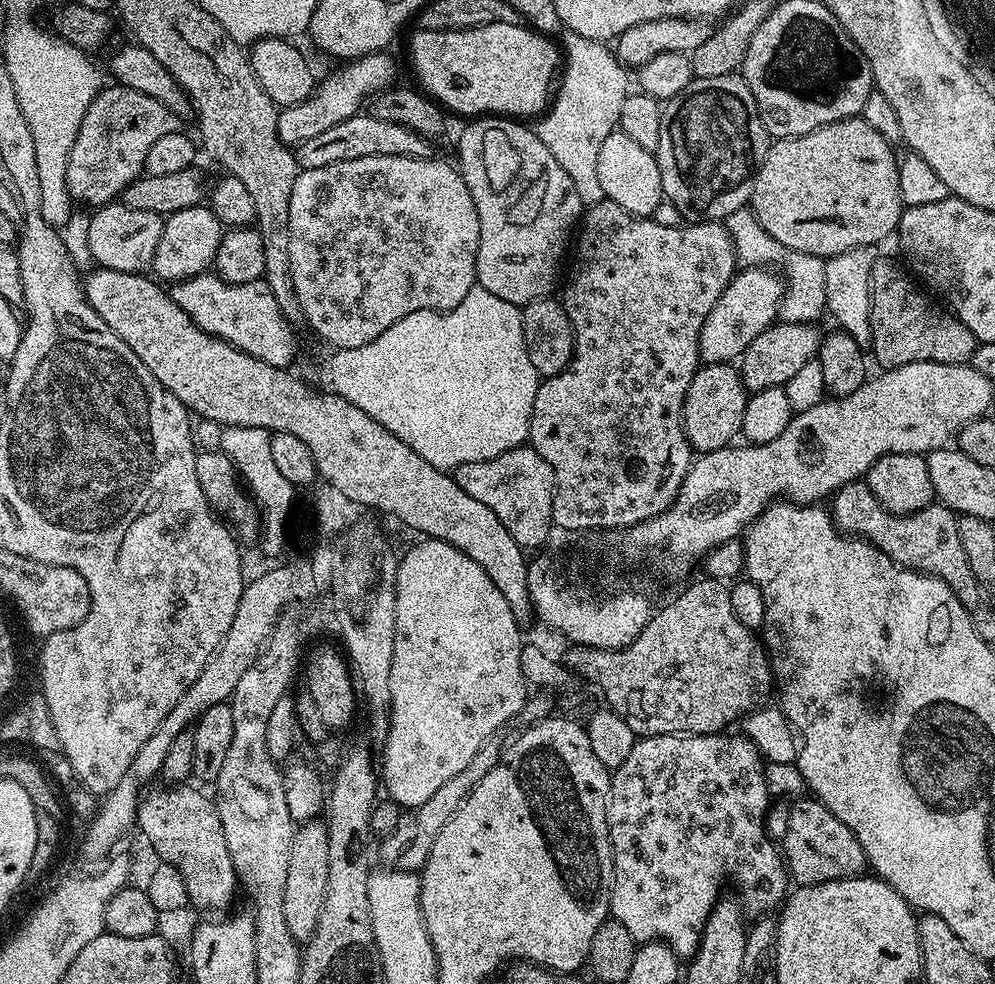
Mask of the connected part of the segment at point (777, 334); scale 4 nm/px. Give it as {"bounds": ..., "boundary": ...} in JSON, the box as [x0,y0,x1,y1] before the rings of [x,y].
{"bounds":[738,322,822,393],"boundary":[[[773,322],[750,346],[744,351],[738,364],[740,377],[744,379],[744,387],[749,393],[761,392],[767,388],[779,388],[790,382],[802,366],[813,363],[820,350],[822,332],[816,329],[815,323],[811,324],[786,324]]]}

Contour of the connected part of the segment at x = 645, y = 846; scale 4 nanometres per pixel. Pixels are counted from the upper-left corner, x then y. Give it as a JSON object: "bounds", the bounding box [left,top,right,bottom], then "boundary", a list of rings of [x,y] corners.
{"bounds":[608,734,790,958],"boundary":[[[677,734],[637,739],[626,762],[611,773],[608,785],[608,837],[612,843],[611,919],[626,926],[635,941],[666,943],[681,958],[695,956],[708,915],[721,899],[720,879],[724,872],[729,872],[740,883],[739,895],[749,913],[771,913],[768,911],[772,907],[775,909],[789,891],[790,877],[781,849],[768,841],[768,832],[764,829],[770,801],[765,761],[743,735],[728,735]]]}

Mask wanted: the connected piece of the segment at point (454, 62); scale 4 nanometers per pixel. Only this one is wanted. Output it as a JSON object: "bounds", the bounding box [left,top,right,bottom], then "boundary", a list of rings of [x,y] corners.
{"bounds":[408,23,562,118],"boundary":[[[523,23],[518,26],[510,26],[509,24],[487,24],[486,26],[478,26],[477,28],[451,28],[445,32],[425,28],[423,30],[416,30],[416,33],[413,34],[412,41],[408,44],[408,56],[412,59],[412,72],[416,75],[417,80],[415,83],[419,85],[431,99],[443,105],[445,109],[453,108],[454,111],[461,112],[462,115],[468,116],[464,118],[476,118],[481,114],[499,114],[504,118],[524,118],[520,116],[532,116],[535,112],[540,114],[545,111],[546,105],[550,100],[550,93],[554,88],[552,79],[555,78],[556,80],[558,76],[558,66],[556,70],[556,63],[558,63],[558,65],[561,63],[562,56],[558,51],[557,45],[552,45],[548,40],[551,39],[549,39],[547,35],[537,32],[525,26]]]}

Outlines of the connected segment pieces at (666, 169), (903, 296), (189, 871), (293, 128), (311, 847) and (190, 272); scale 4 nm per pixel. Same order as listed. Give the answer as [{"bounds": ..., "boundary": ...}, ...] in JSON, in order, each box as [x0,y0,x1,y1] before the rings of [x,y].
[{"bounds":[654,75,770,222],"boundary":[[[739,75],[718,78],[694,78],[674,99],[663,105],[660,137],[654,149],[662,174],[665,201],[673,203],[681,217],[696,222],[724,222],[730,214],[745,207],[752,199],[752,181],[756,169],[768,153],[770,137],[764,129],[754,94]]]},{"bounds":[870,258,978,370],"boundary":[[[878,258],[870,270],[870,352],[876,355],[877,362],[881,364],[879,367],[887,370],[910,362],[968,364],[978,347],[974,334],[970,334],[970,330],[966,330],[964,323],[951,311],[935,308],[923,296],[925,293],[917,287],[913,277],[901,268],[892,260]]]},{"bounds":[136,786,238,908],"boundary":[[[168,786],[172,788],[152,788],[143,793],[138,801],[138,807],[136,809],[136,824],[138,828],[141,828],[144,831],[144,836],[146,839],[152,843],[152,848],[154,851],[160,855],[159,859],[163,861],[163,863],[169,864],[170,866],[174,866],[176,870],[180,872],[180,877],[182,878],[184,885],[186,886],[186,894],[188,895],[188,899],[190,901],[191,907],[196,908],[220,908],[224,903],[227,902],[228,899],[231,898],[232,895],[235,894],[236,888],[238,892],[238,877],[236,875],[236,871],[234,870],[234,866],[232,865],[232,859],[230,858],[230,850],[226,846],[226,834],[222,834],[222,822],[220,821],[220,815],[218,814],[218,810],[216,809],[215,803],[211,799],[208,800],[203,796],[202,793],[199,792],[196,788],[184,788],[188,786]]]},{"bounds":[276,51,396,146],"boundary":[[[387,51],[371,52],[359,60],[350,60],[339,65],[337,72],[332,72],[324,81],[315,85],[311,97],[289,108],[280,108],[276,113],[276,137],[284,146],[299,145],[301,140],[315,138],[330,126],[338,122],[346,122],[346,118],[357,115],[361,111],[360,103],[364,96],[371,98],[377,92],[393,87],[396,76],[396,64],[388,57]]]},{"bounds":[283,820,329,942],"boundary":[[[313,820],[297,827],[291,843],[290,863],[286,876],[286,893],[283,898],[286,924],[291,936],[298,942],[306,942],[317,928],[325,902],[326,881],[329,878],[329,836],[327,825]]]},{"bounds":[151,206,221,282],"boundary":[[[208,206],[178,210],[167,217],[162,230],[162,238],[158,238],[158,250],[154,250],[152,259],[151,271],[155,279],[160,282],[165,282],[164,280],[177,282],[207,273],[216,259],[221,235],[220,220]]]}]

